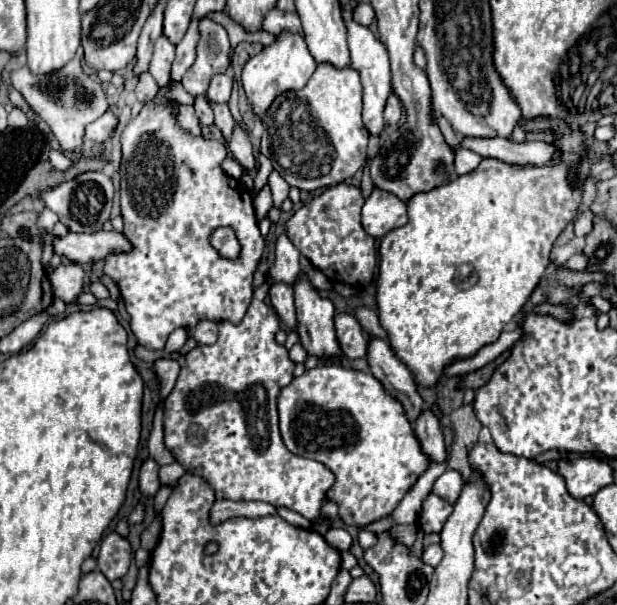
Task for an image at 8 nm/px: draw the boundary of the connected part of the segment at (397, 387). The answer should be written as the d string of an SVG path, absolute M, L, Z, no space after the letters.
M370 339L366 359L372 375L380 379L384 389L404 405L406 415L410 417L410 421L414 421L414 417L418 417L422 409L422 399L416 393L416 383L410 369L396 357L390 343L382 339Z

